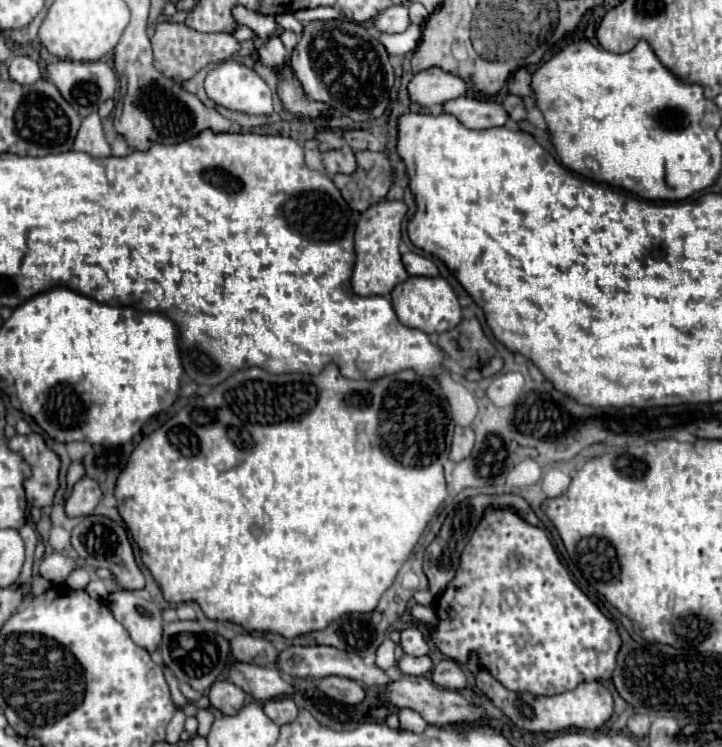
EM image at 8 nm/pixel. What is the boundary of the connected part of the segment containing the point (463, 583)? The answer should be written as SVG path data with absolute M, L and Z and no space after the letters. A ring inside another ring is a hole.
M488 510L484 514L484 518L476 526L470 542L466 544L466 548L462 552L462 562L460 562L456 578L448 584L448 588L444 590L444 594L436 602L436 614L438 614L440 624L438 624L438 630L432 632L432 640L438 646L438 650L444 656L448 656L448 658L452 658L460 664L466 664L470 652L478 652L480 666L486 668L496 680L500 680L506 688L510 688L514 692L530 692L530 694L536 694L536 696L554 696L554 694L574 690L580 682L608 680L608 678L612 678L612 672L614 672L614 666L616 666L616 654L620 650L620 636L618 636L618 630L616 630L614 622L610 618L606 618L598 610L598 606L576 586L569 570L559 558L555 547L550 544L548 536L544 534L544 530L526 524L514 510Z

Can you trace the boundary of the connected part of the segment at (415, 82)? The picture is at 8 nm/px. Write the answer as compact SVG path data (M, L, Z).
M430 68L414 74L408 82L408 96L420 106L440 106L448 100L466 94L466 84L440 68Z

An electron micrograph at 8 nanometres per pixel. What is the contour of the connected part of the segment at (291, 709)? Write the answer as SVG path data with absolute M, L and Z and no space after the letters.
M276 698L276 700L264 702L262 708L264 708L266 716L268 716L272 722L276 722L278 726L292 722L292 720L298 716L298 706L296 706L294 700L290 700L290 698Z

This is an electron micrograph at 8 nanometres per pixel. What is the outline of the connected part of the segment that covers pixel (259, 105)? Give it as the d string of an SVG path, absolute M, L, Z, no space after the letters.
M234 60L222 62L218 64L214 70L210 70L206 74L204 80L204 88L210 100L214 100L216 104L230 108L230 110L238 110L238 112L246 112L246 114L272 114L272 92L268 88L268 84L250 68L246 68L244 64L238 64Z

